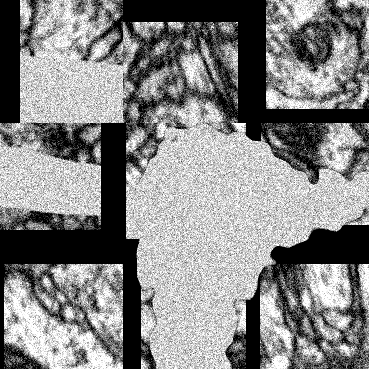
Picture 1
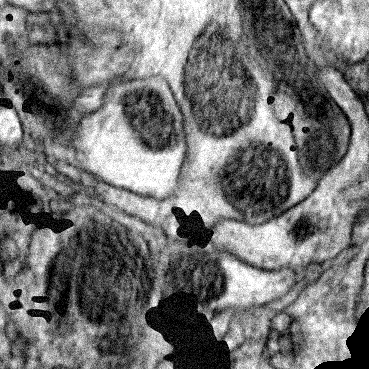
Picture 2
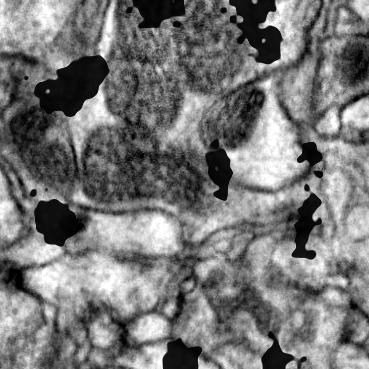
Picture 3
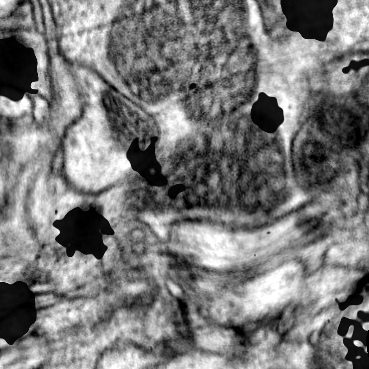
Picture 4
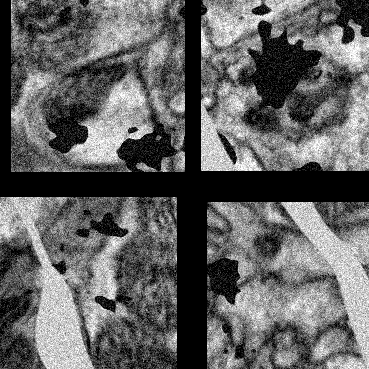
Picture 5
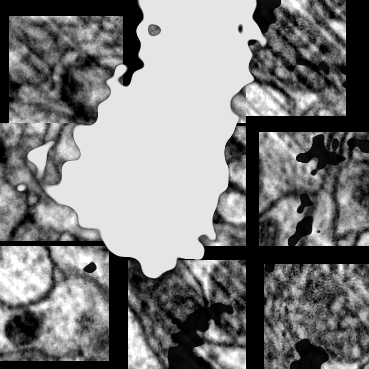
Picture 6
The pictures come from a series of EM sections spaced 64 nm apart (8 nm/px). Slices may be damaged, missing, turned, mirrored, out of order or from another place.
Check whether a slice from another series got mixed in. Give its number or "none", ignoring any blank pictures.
1

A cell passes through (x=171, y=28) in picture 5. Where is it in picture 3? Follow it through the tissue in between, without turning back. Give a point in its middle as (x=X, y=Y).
(x=297, y=86)

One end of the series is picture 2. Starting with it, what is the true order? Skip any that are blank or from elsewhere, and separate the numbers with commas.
2, 5, 3, 4, 6

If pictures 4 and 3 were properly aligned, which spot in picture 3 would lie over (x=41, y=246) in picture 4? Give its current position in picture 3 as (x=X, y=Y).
(x=337, y=226)

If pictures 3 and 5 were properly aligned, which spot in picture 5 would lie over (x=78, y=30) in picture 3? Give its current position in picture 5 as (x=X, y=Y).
(x=73, y=222)

